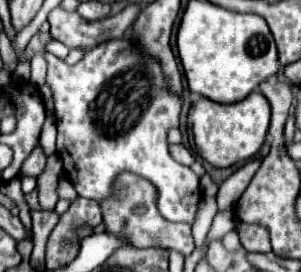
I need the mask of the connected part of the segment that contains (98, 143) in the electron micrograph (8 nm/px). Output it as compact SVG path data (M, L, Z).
M124 34L122 38L114 38L114 42L102 42L102 46L88 50L84 58L74 66L68 66L64 60L48 52L44 54L44 58L48 62L46 84L52 90L54 116L58 126L56 152L62 158L64 172L68 174L78 196L92 198L98 202L106 200L114 194L118 174L132 172L154 184L156 208L160 208L160 214L166 220L170 222L186 220L186 224L194 224L194 214L200 208L202 192L198 188L196 174L188 166L178 164L168 152L166 134L170 128L178 128L180 98L178 94L170 94L170 90L166 90L166 78L162 78L162 66L158 66L154 58L142 58L142 54L138 54L138 50L130 46L130 34Z

